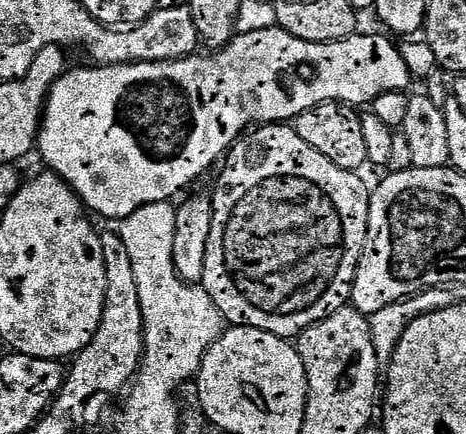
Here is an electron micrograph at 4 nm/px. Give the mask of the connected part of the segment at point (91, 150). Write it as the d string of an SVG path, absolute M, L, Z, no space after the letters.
M279 27L249 33L240 31L227 45L217 48L213 52L216 53L213 57L189 55L176 57L173 61L129 61L123 65L92 63L89 64L89 69L69 68L54 82L48 92L48 101L44 104L44 120L40 122L38 153L44 156L44 161L48 164L45 166L56 176L61 177L93 214L101 213L102 216L109 217L113 223L119 223L150 203L171 202L175 193L182 192L191 181L198 180L216 160L217 164L228 150L245 136L246 130L257 123L292 123L298 115L302 115L302 111L313 109L327 101L338 101L341 105L353 107L361 107L360 105L368 107L374 99L378 99L378 95L386 91L407 90L409 88L407 85L413 84L414 78L408 72L399 48L395 44L391 45L387 41L389 40L387 36L384 36L385 38L360 36L344 37L341 41L307 41Z

